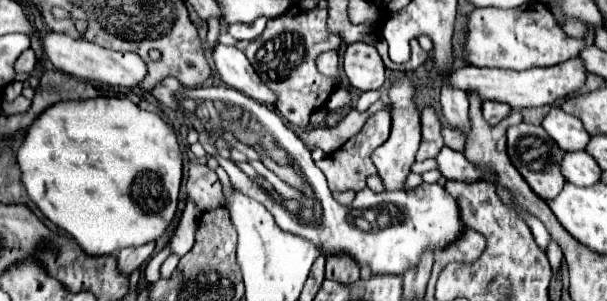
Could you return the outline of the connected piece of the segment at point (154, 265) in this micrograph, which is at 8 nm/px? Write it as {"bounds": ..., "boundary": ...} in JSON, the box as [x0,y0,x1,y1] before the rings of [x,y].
{"bounds":[144,246,172,282],"boundary":[[[164,246],[162,252],[158,252],[158,254],[154,254],[154,256],[150,258],[150,262],[148,262],[146,268],[144,268],[144,278],[146,278],[148,282],[156,282],[156,280],[160,278],[160,266],[162,266],[162,262],[164,262],[170,254],[172,254],[172,250],[170,250],[168,246]]]}

